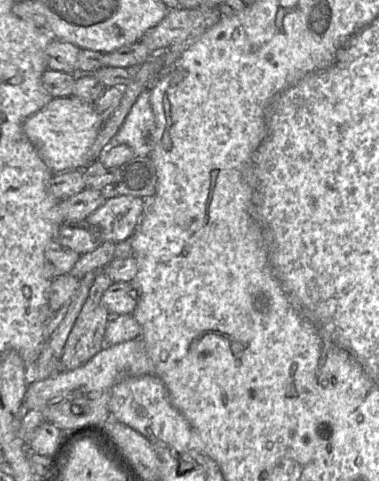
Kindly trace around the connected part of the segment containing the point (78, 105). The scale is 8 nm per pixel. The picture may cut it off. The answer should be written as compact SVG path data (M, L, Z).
M74 97L53 98L23 123L23 131L53 174L82 169L90 163L91 147L103 125L93 103Z

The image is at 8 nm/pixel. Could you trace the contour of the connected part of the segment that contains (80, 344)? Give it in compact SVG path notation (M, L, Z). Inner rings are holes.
M104 268L96 272L95 280L89 291L89 295L79 315L77 316L65 343L62 357L59 363L60 372L71 371L81 367L104 347L105 330L111 315L103 304L102 296L105 290L110 287L112 283L113 282L107 275Z

